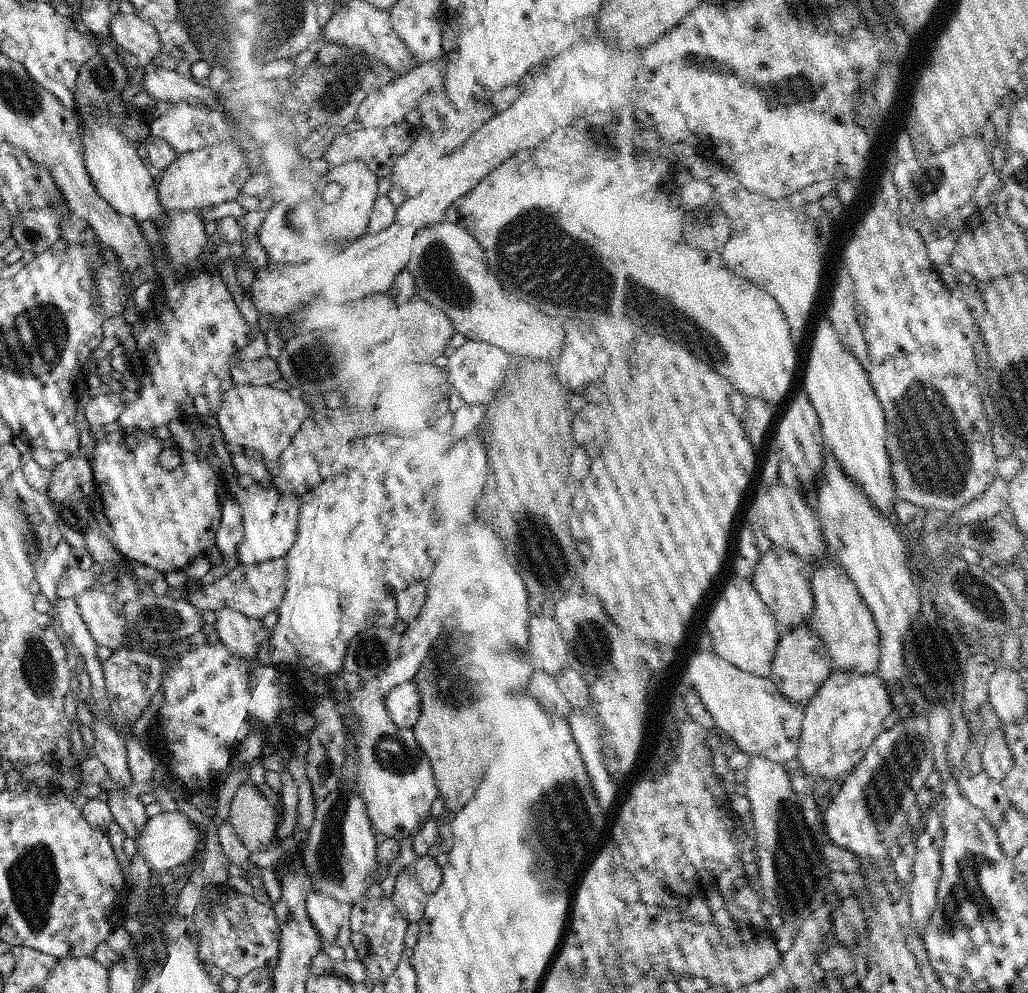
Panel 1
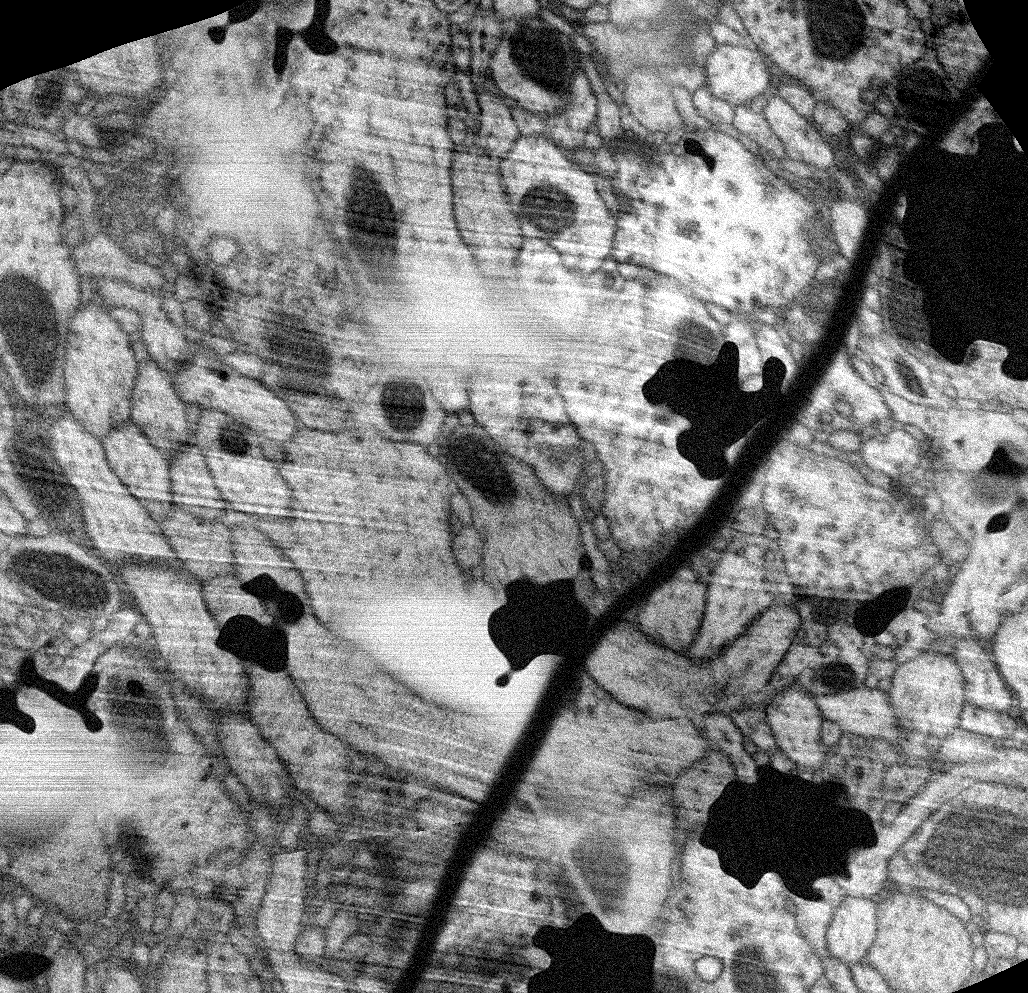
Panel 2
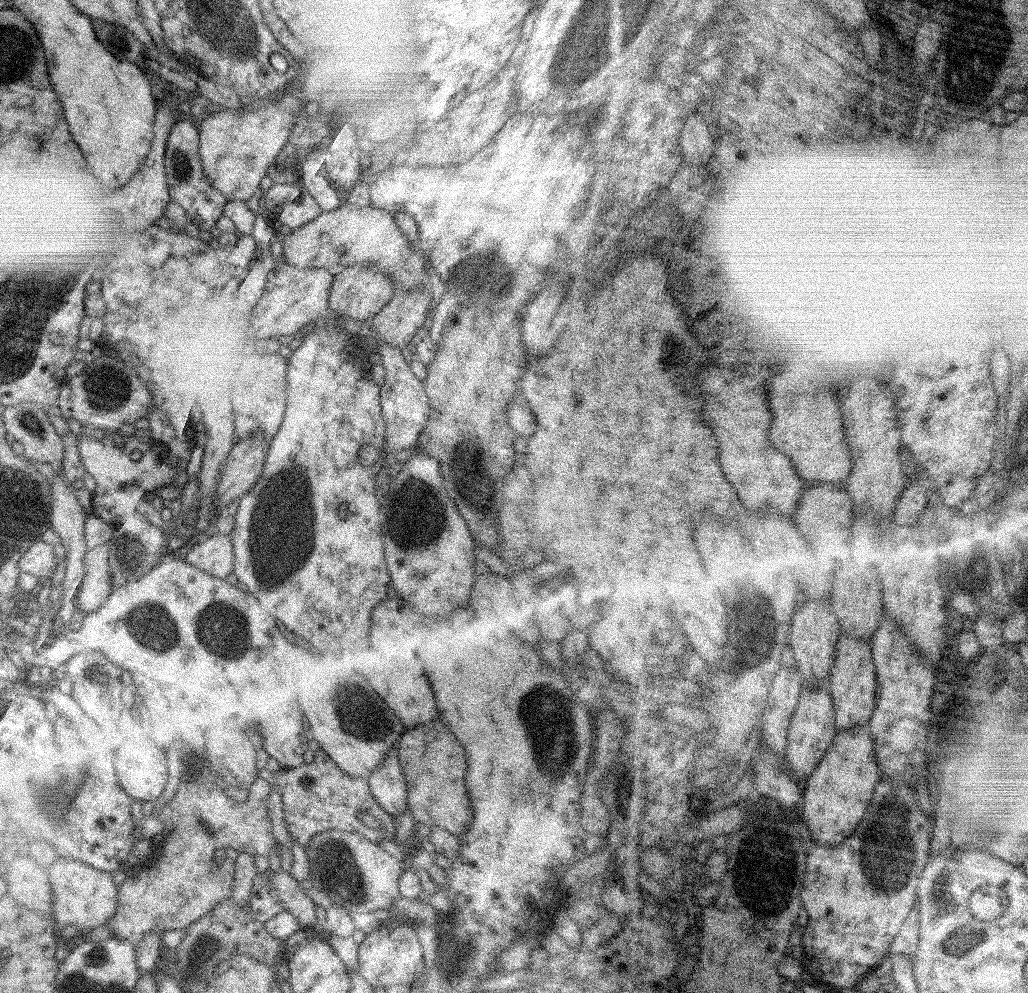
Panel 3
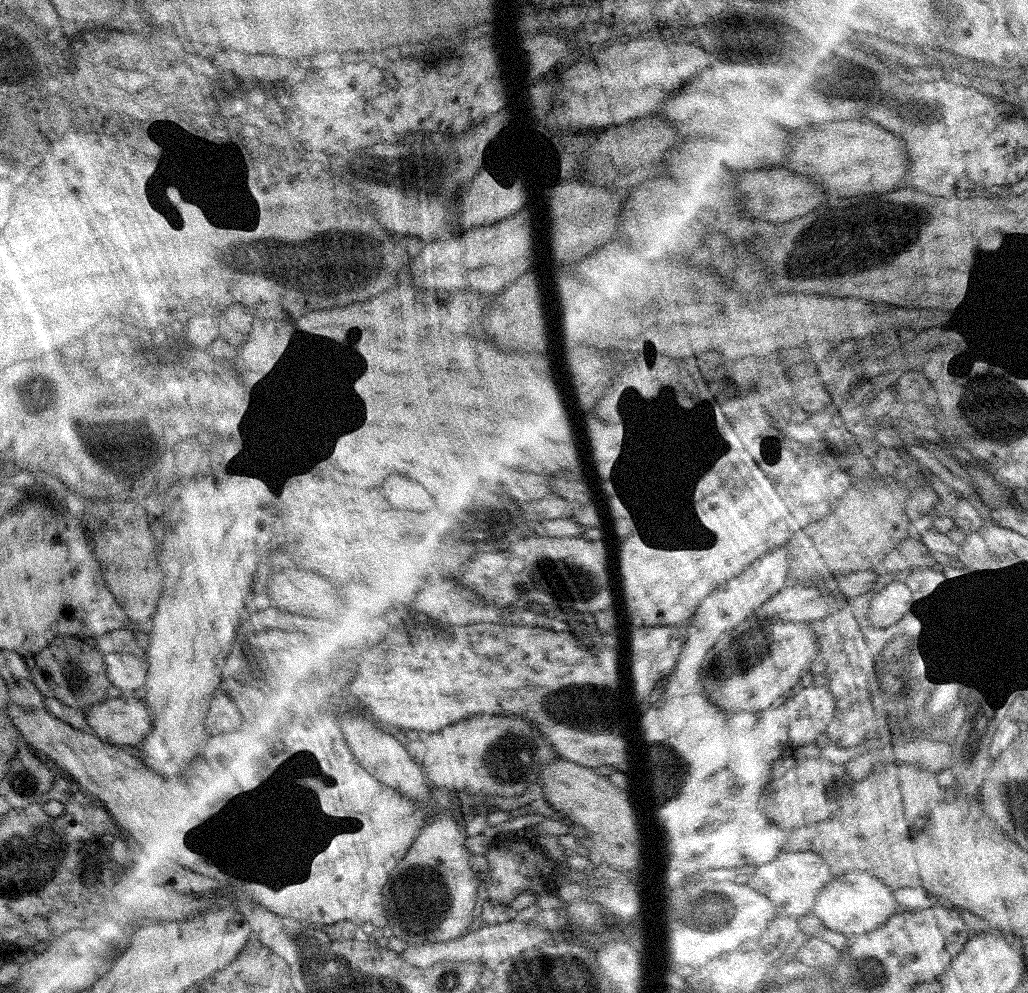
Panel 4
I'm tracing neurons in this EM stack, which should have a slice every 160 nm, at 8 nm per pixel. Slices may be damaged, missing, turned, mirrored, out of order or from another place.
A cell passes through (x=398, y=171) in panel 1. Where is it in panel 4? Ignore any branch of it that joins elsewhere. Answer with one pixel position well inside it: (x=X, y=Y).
(x=130, y=561)

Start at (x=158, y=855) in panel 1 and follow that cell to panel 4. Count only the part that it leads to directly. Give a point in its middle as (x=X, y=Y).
(x=854, y=904)

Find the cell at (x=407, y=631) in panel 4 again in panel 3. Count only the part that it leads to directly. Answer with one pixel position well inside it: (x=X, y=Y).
(x=287, y=543)

